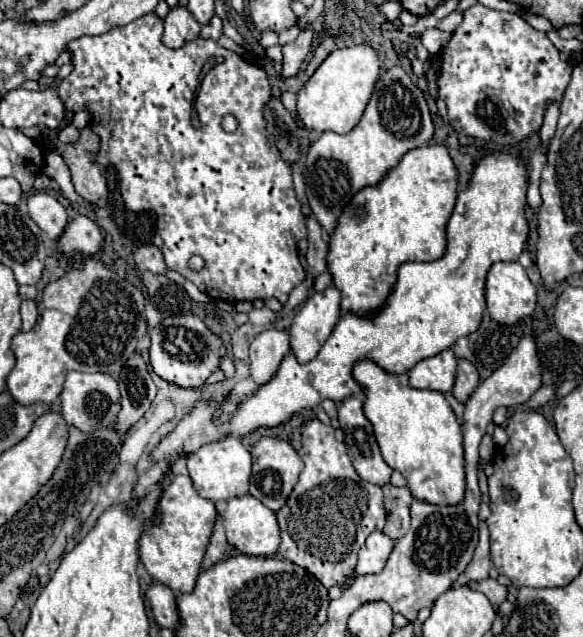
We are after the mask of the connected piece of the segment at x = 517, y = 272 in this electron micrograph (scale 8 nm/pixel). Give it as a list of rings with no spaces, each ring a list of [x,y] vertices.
[[[514,261],[514,263],[494,263],[486,275],[486,307],[490,317],[496,323],[512,325],[526,315],[530,315],[536,307],[536,287],[530,283],[526,269]]]

